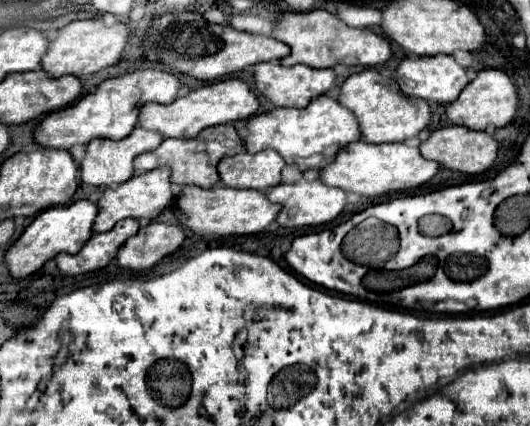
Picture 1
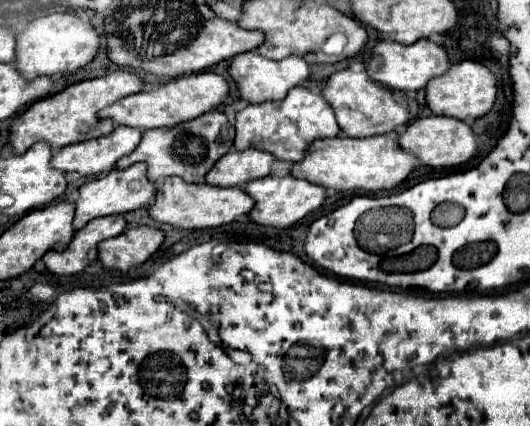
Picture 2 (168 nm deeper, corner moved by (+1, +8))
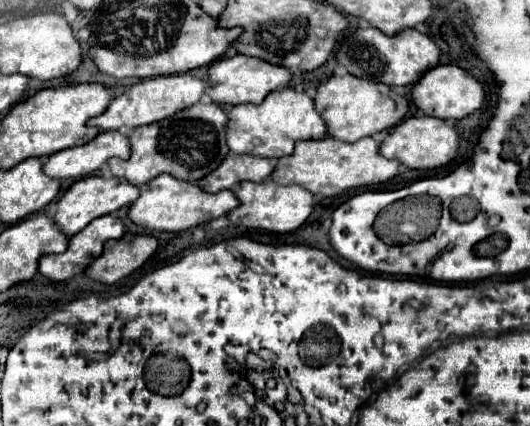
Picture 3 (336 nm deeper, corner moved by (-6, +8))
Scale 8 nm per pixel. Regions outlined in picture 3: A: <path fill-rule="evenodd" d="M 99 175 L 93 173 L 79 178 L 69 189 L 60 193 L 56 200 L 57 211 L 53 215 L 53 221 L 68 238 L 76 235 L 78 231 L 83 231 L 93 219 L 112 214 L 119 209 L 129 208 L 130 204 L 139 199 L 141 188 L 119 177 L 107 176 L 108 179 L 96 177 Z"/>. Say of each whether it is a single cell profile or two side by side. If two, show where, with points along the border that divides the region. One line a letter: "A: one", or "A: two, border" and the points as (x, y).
A: one

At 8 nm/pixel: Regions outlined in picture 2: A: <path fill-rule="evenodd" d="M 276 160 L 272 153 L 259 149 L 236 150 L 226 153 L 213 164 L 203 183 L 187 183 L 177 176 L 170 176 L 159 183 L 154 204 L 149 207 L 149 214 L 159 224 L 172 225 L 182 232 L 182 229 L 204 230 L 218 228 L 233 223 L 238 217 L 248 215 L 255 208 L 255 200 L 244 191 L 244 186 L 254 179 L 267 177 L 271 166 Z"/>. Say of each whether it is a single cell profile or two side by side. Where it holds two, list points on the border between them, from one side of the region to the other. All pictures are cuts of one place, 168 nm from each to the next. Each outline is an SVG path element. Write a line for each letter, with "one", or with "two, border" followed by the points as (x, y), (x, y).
A: two, border (206, 182), (219, 186), (236, 185), (243, 188)

